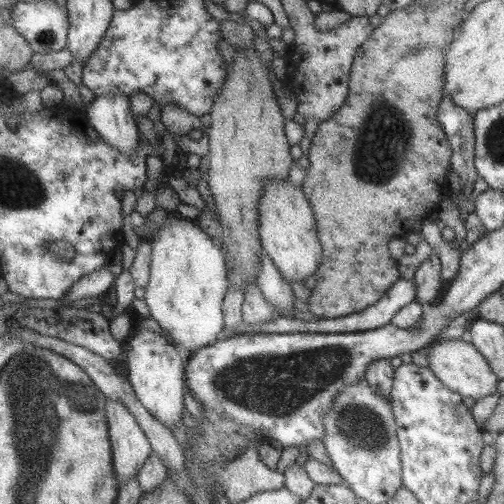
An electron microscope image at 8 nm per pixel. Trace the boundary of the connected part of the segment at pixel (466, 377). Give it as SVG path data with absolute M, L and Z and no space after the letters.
M467 336L440 341L426 355L430 370L452 392L457 392L462 396L470 396L470 398L475 398L475 400L496 394L500 379L492 370L490 363L484 358L482 352L470 342L470 338Z

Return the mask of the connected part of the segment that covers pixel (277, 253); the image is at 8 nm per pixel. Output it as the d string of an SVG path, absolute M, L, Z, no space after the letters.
M271 180L260 197L259 233L264 251L280 274L290 282L304 282L306 276L316 274L322 262L320 242L314 211L306 200L303 189L287 180Z

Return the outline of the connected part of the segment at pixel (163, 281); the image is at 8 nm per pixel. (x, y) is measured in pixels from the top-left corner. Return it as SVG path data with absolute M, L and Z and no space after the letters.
M174 219L152 238L152 262L149 285L144 302L170 338L194 352L198 346L208 346L224 332L223 300L229 291L225 252L219 243L200 229L198 222Z

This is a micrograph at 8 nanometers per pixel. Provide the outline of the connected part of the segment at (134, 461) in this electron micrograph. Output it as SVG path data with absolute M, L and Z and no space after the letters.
M107 399L107 423L109 424L109 439L111 440L112 457L114 471L118 476L120 486L126 481L132 479L132 476L137 476L140 468L150 455L152 455L152 447L142 427L136 422L132 413L121 403L115 400Z

